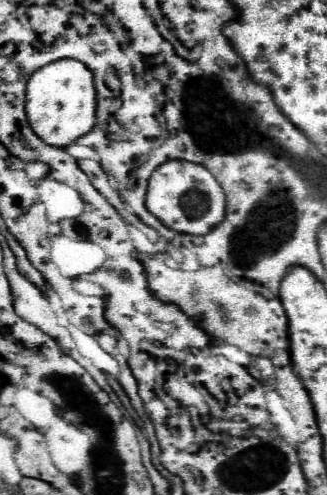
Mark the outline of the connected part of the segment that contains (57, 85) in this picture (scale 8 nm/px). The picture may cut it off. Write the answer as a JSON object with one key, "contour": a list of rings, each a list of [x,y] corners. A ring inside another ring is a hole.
{"contour":[[[59,59],[35,71],[27,83],[25,111],[33,133],[53,147],[67,147],[95,125],[95,87],[91,71],[75,59]]]}

